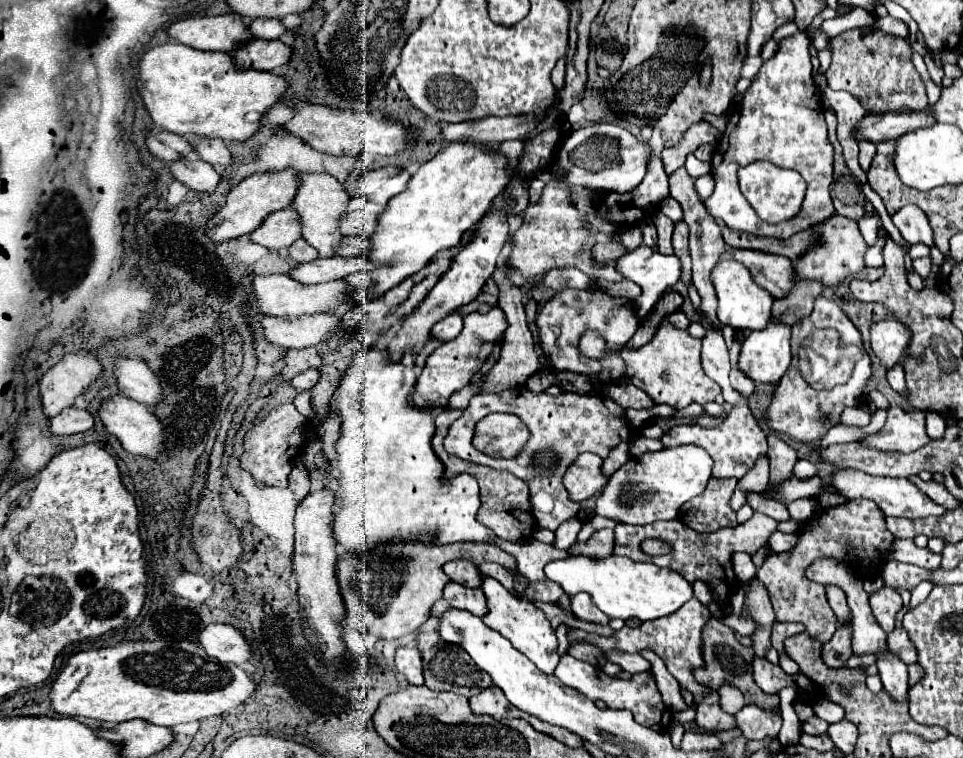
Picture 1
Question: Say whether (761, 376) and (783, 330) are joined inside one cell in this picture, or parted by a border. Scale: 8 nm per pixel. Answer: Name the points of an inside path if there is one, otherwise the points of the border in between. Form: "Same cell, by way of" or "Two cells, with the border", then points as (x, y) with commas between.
Same cell, by way of (767, 369)

